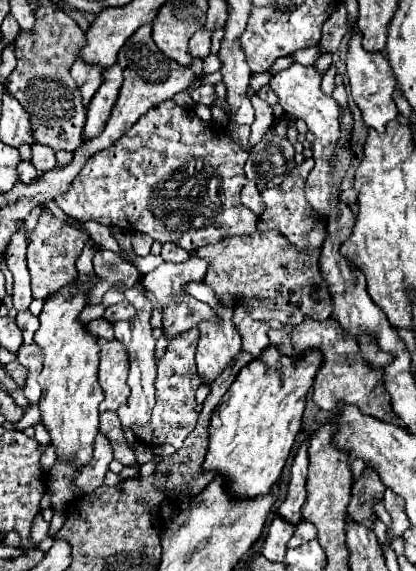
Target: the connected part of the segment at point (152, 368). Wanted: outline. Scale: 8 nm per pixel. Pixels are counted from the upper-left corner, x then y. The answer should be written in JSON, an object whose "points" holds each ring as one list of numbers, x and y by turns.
{"points":[[138,279,132,287,126,289,126,301,134,305,136,317,130,321,118,321,114,323,116,339,128,349,128,361,130,361,130,375,128,375,128,387,132,389,128,403,122,405,116,413,120,417,122,427,132,429,134,425,142,425,150,421,150,411,154,407,154,379,156,379,156,361,154,361,154,347,156,341,152,337,150,329,150,315,152,315,152,301,148,299,148,289,142,285,142,279]]}

